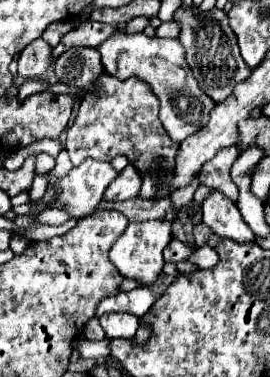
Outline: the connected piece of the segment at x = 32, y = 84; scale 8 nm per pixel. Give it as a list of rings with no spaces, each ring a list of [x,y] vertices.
[[[25,81],[21,87],[18,88],[17,98],[19,101],[23,101],[31,95],[31,93],[35,93],[35,91],[45,91],[45,87],[47,87],[47,83],[43,83],[43,81]]]

